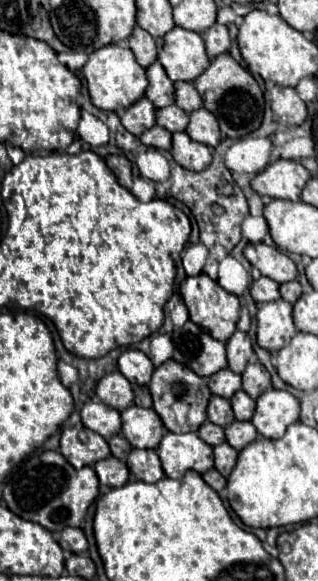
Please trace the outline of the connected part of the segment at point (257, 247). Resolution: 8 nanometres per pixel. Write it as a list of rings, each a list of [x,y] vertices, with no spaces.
[[[263,242],[247,244],[243,254],[255,268],[259,268],[259,272],[263,276],[267,276],[279,284],[291,282],[297,278],[297,268],[295,268],[293,260],[273,246],[267,246]]]

